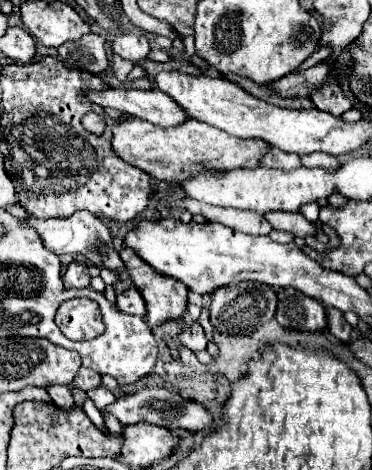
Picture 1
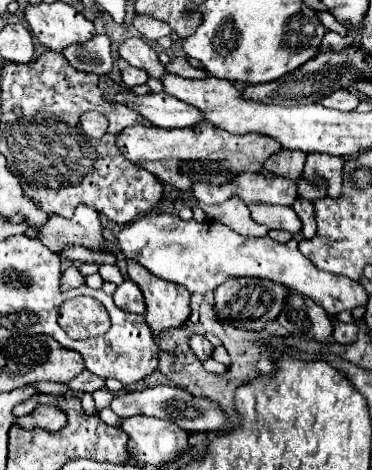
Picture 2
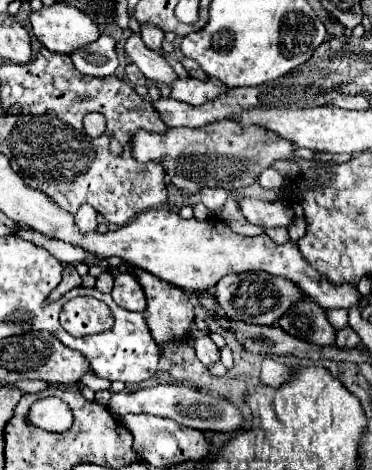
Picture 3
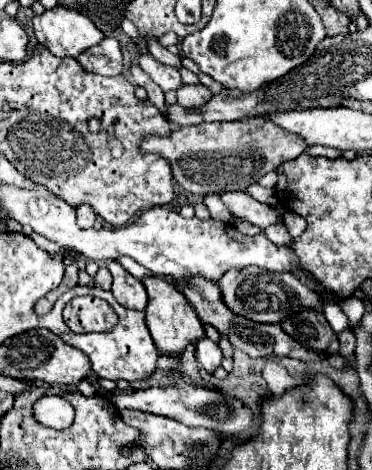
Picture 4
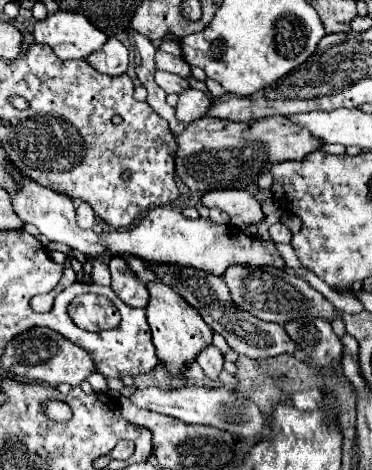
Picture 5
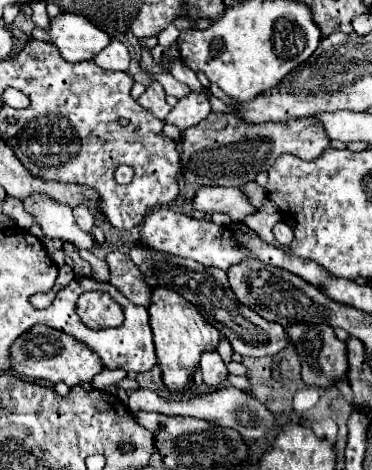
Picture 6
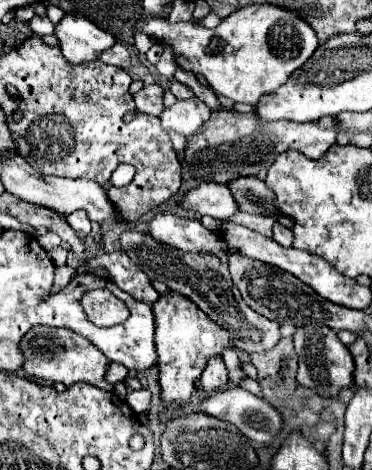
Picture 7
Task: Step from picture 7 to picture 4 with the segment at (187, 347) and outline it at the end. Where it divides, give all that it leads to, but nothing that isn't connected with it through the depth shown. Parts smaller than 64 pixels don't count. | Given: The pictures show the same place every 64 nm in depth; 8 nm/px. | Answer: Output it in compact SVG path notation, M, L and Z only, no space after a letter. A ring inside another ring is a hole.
M148 276L142 280L142 284L148 292L146 324L150 328L150 334L154 338L156 348L160 350L160 354L180 354L186 350L188 344L196 344L196 340L204 334L204 328L202 328L202 322L200 322L196 310L192 308L192 304L188 304L186 296L182 292L178 292L174 284L168 284L162 278Z

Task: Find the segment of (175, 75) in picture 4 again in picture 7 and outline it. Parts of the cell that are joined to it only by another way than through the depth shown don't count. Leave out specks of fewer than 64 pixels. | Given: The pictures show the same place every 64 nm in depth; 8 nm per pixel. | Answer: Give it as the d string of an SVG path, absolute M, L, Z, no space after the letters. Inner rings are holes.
M170 80L170 82L168 82L168 90L170 90L178 100L184 100L184 98L192 98L192 96L194 96L188 86L184 86L184 84L176 82L176 80Z

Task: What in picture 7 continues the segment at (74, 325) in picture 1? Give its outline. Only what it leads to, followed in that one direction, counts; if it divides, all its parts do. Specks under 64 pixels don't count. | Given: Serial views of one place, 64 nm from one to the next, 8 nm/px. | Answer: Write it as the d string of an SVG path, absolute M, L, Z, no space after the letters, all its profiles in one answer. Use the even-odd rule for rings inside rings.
M88 290L82 296L82 308L96 326L122 324L128 318L128 308L110 290Z

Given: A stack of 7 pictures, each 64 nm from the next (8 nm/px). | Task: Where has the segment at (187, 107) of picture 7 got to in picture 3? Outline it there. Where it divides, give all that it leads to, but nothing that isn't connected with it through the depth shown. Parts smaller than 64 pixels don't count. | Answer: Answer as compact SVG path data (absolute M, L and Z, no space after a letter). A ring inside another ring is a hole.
M178 78L170 84L170 96L192 104L192 106L200 106L206 104L208 100L220 96L220 92L226 92L228 88L224 88L224 84L220 84L220 80L194 80L194 78Z

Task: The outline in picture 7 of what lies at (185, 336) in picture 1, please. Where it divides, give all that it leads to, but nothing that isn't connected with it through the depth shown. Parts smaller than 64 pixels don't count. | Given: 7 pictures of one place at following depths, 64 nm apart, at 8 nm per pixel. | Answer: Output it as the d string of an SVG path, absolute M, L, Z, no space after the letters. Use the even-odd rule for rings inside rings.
M222 358L208 360L202 372L202 388L208 392L216 392L216 390L224 390L226 386L228 386L228 370Z

